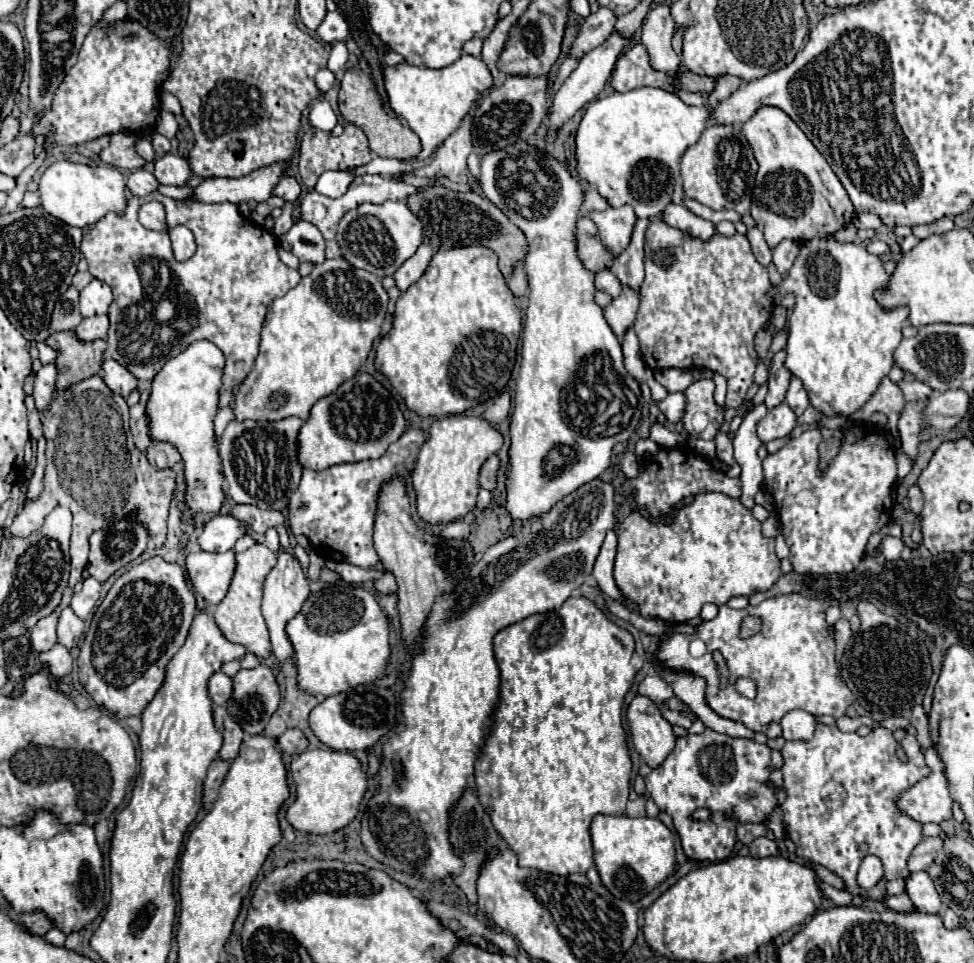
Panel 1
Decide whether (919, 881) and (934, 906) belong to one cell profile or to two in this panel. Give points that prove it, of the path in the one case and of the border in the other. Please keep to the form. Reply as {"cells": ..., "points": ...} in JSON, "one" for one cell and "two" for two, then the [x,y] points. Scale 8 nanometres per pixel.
{"cells":"one","points":[[930,890]]}

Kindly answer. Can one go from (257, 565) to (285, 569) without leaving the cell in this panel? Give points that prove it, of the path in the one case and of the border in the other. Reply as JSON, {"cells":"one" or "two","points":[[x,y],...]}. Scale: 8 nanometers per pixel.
{"cells":"two","points":[[272,648],[269,630],[261,611],[261,603],[264,582],[268,577],[269,571],[272,571],[272,568],[277,564],[277,553]]}

